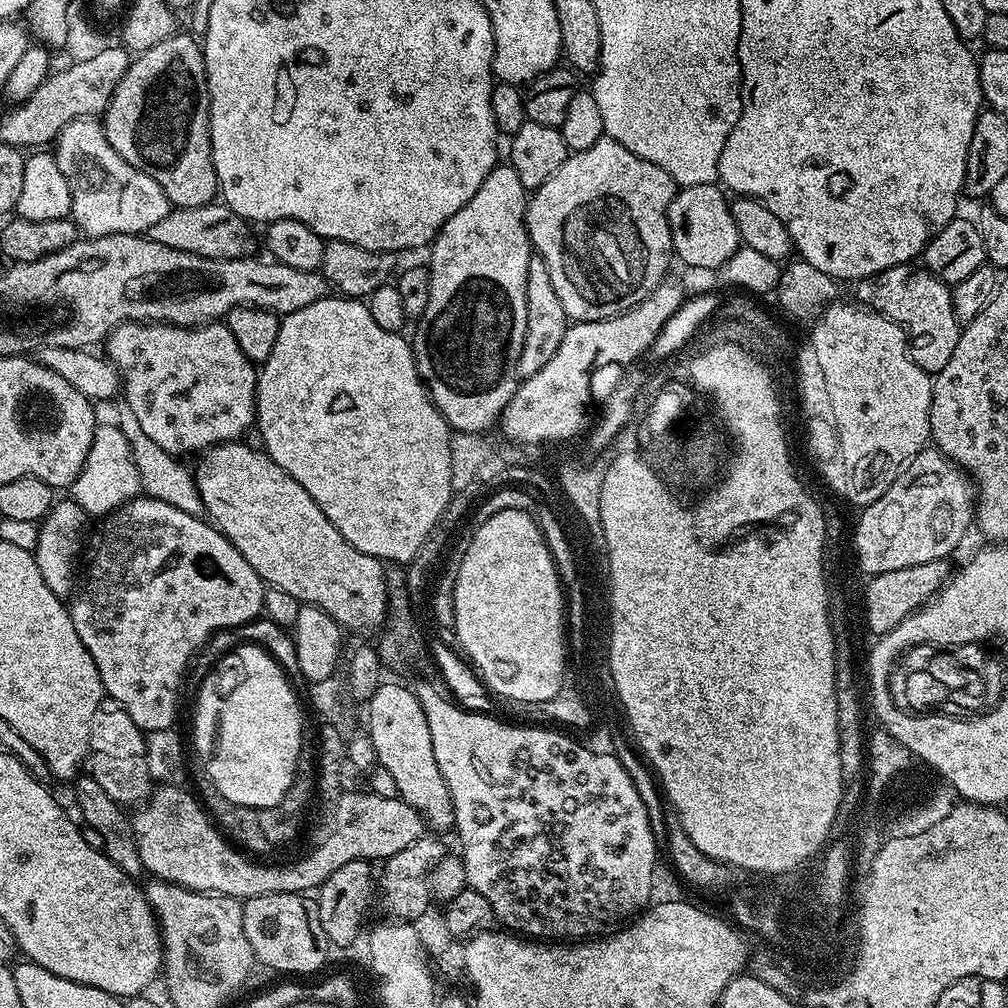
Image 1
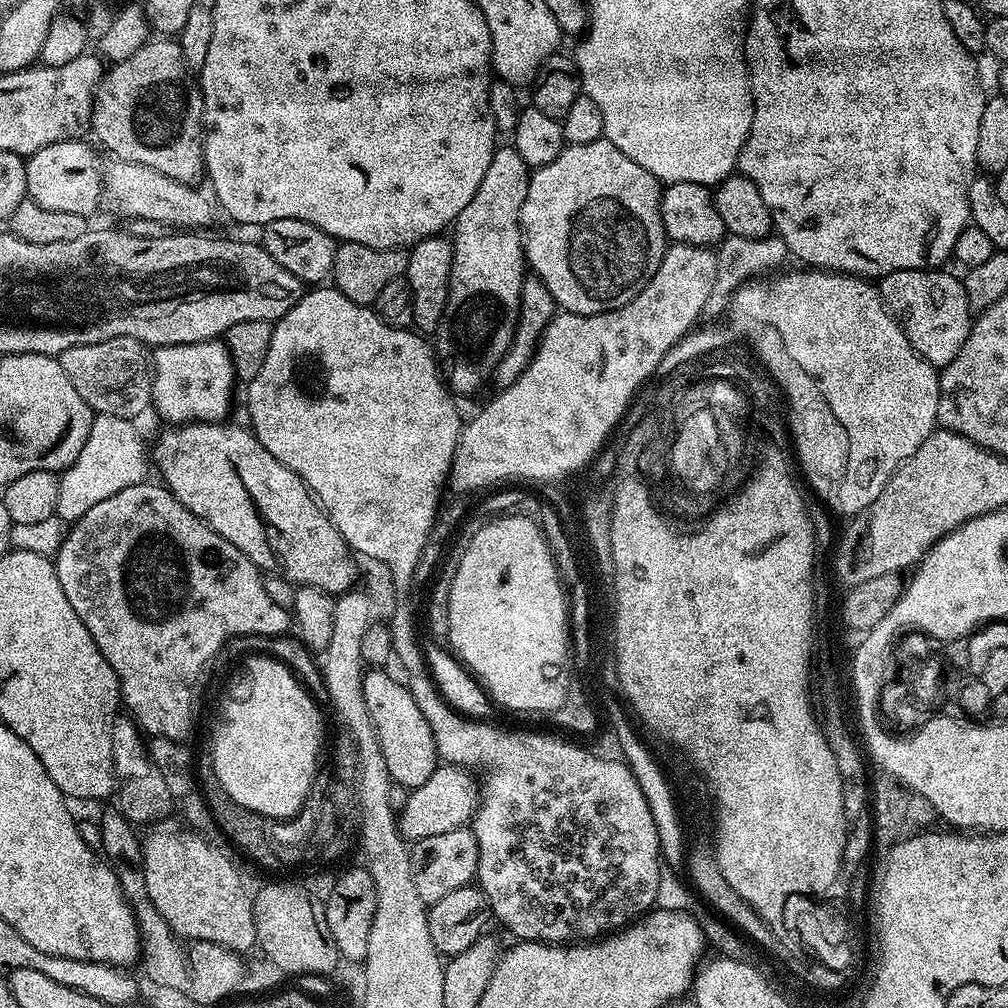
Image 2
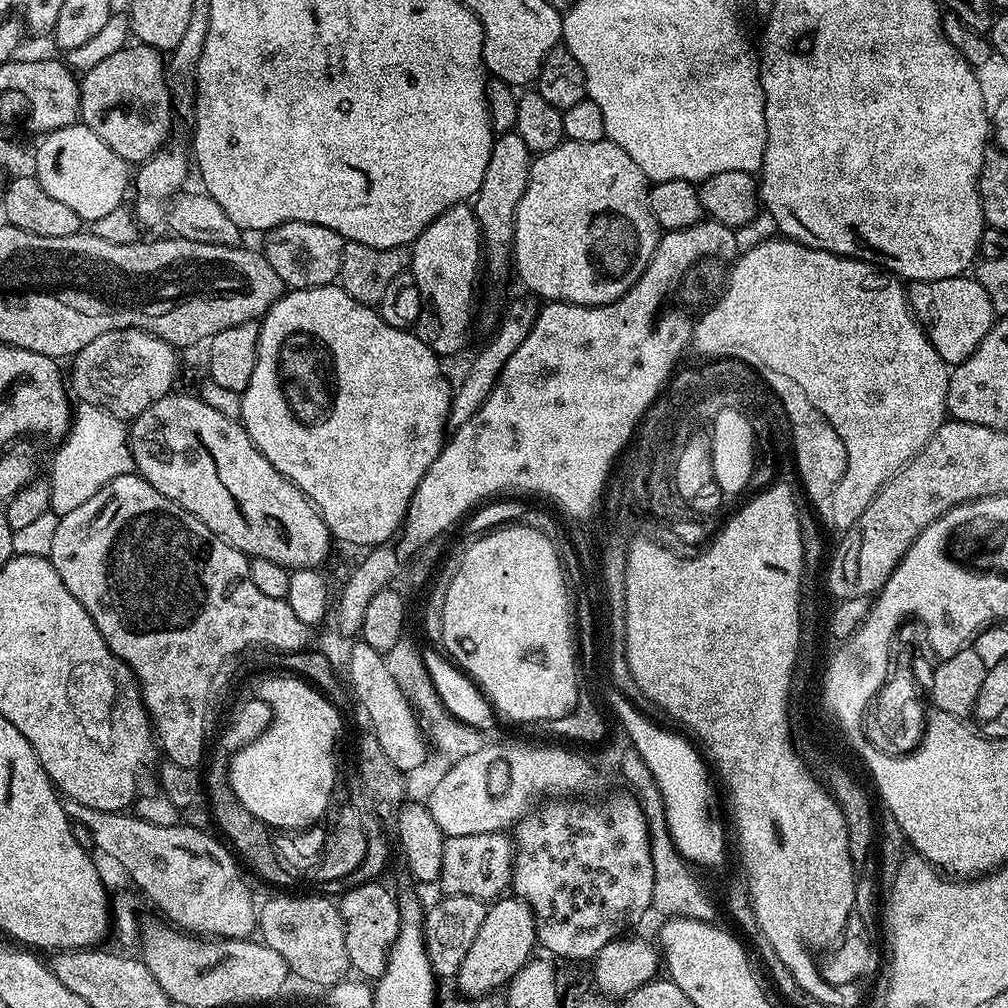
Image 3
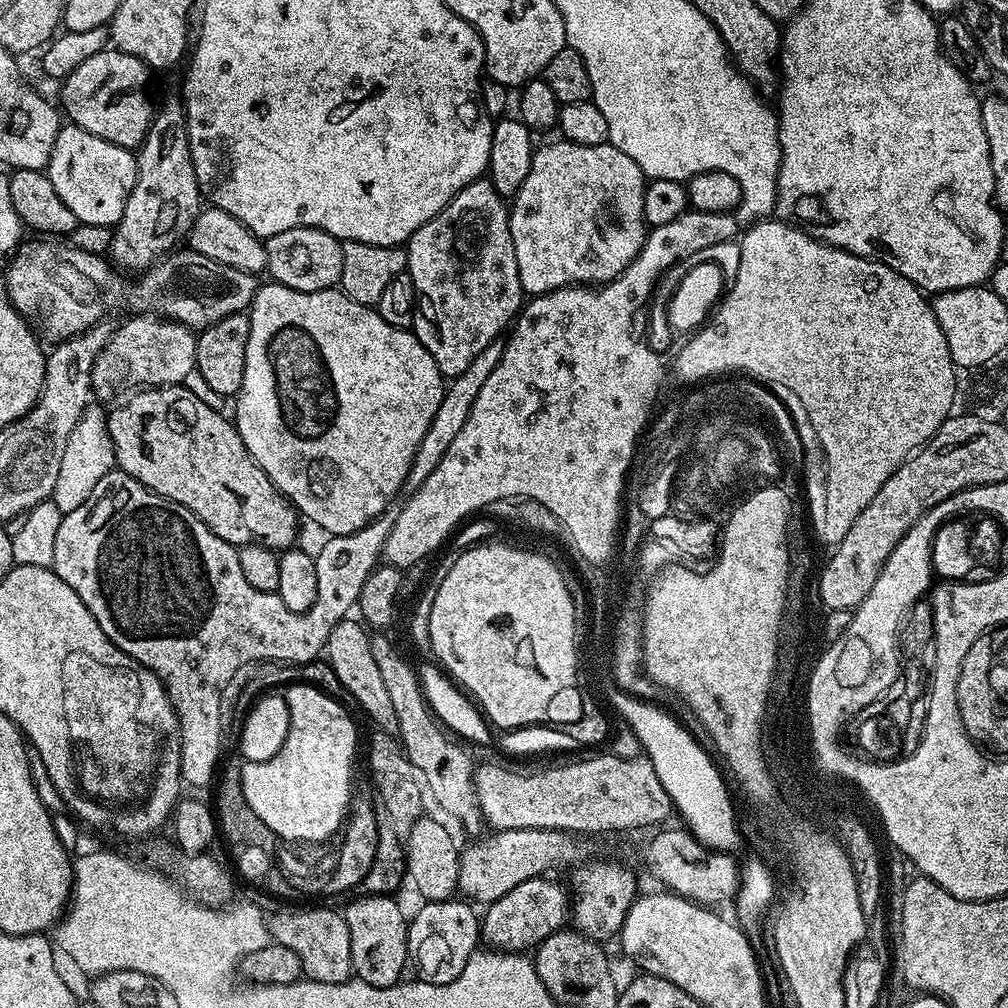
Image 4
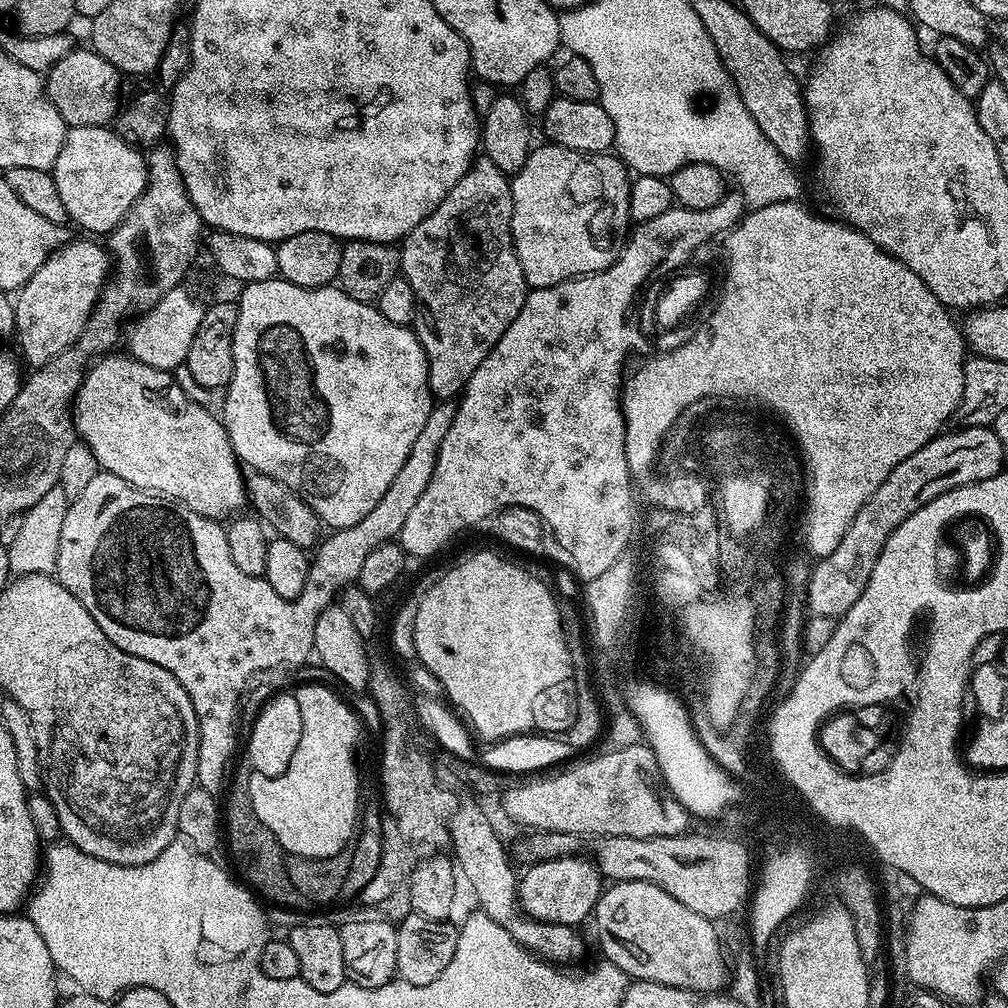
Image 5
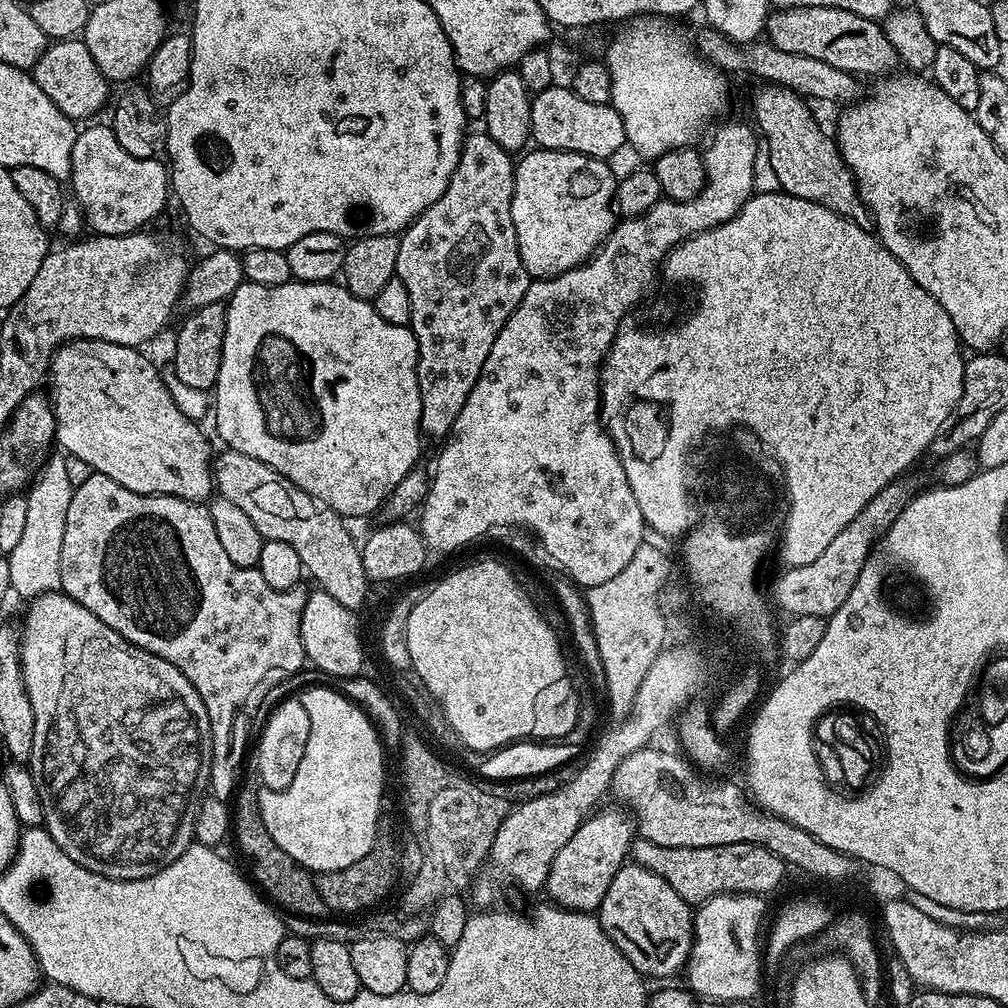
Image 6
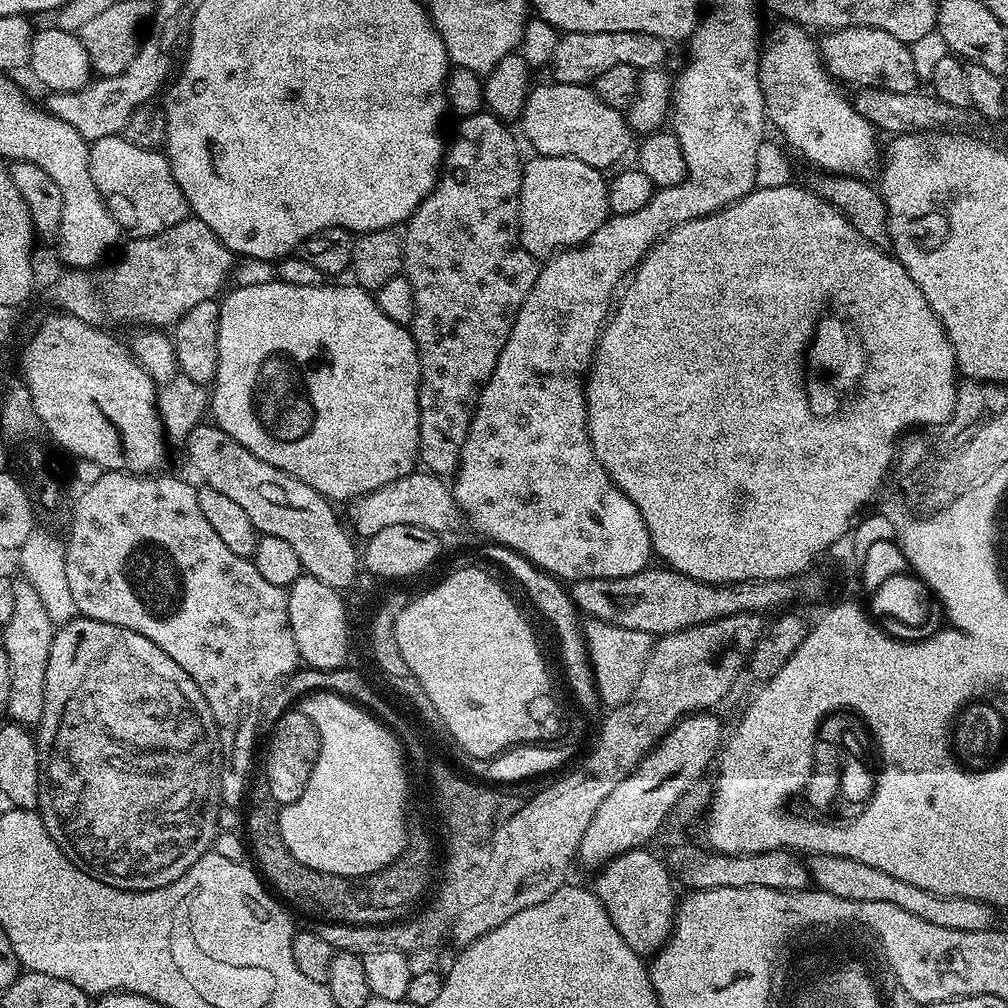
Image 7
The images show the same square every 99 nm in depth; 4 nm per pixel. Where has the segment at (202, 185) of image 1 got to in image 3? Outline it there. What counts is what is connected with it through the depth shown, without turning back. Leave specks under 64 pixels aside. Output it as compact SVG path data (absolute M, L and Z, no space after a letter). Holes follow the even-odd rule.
M136 42L127 48L118 50L118 54L110 54L110 58L102 58L94 70L83 73L80 80L80 114L79 119L114 154L118 154L129 165L139 166L144 161L150 159L159 148L163 148L169 143L172 132L172 116L174 109L172 106L172 95L167 86L166 80L166 60L156 49Z

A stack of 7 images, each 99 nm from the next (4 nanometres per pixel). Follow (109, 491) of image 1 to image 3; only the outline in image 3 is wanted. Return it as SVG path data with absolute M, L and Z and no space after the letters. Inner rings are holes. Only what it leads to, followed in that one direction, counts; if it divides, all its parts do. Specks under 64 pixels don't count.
M77 403L68 434L57 448L60 449L52 456L52 476L49 475L47 481L51 511L59 517L82 506L82 502L94 498L102 486L114 482L114 478L129 475L134 468L129 425L99 406Z

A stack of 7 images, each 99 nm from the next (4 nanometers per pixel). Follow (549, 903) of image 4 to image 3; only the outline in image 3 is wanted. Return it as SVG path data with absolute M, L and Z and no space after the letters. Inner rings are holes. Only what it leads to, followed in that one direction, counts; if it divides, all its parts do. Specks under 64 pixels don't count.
M515 898L497 899L487 905L488 913L482 918L482 926L466 954L454 984L460 987L459 995L464 998L487 997L494 988L503 989L508 981L522 970L522 966L533 959L532 948L537 947L536 919L524 900Z

